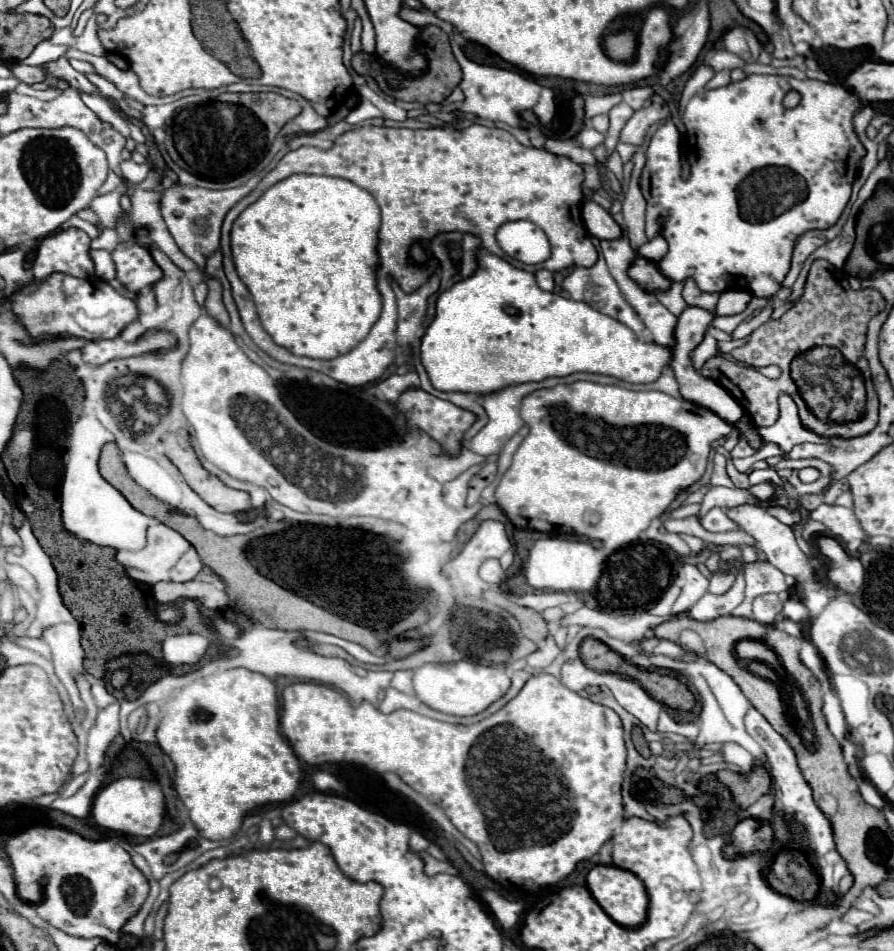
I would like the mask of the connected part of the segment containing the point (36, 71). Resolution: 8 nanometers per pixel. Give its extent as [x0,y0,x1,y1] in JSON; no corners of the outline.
[5,62,47,86]

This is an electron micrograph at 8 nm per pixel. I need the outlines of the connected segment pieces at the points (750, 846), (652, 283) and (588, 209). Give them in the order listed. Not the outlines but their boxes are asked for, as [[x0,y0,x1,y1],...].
[[724,818,773,858],[631,258,669,292],[581,200,621,240]]

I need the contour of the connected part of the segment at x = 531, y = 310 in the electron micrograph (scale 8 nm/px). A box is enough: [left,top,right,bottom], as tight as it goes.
[421,248,669,394]

